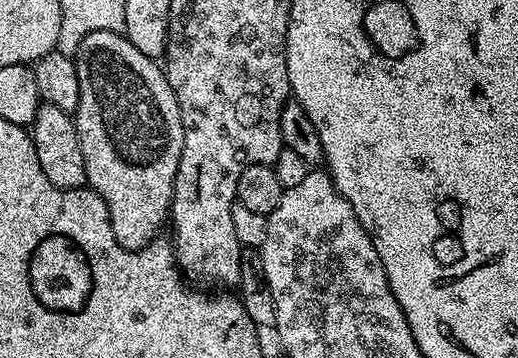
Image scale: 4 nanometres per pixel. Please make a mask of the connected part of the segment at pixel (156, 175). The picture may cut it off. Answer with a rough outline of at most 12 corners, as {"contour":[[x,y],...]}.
{"contour":[[122,33],[72,56],[86,185],[116,243],[167,224],[182,112]]}

